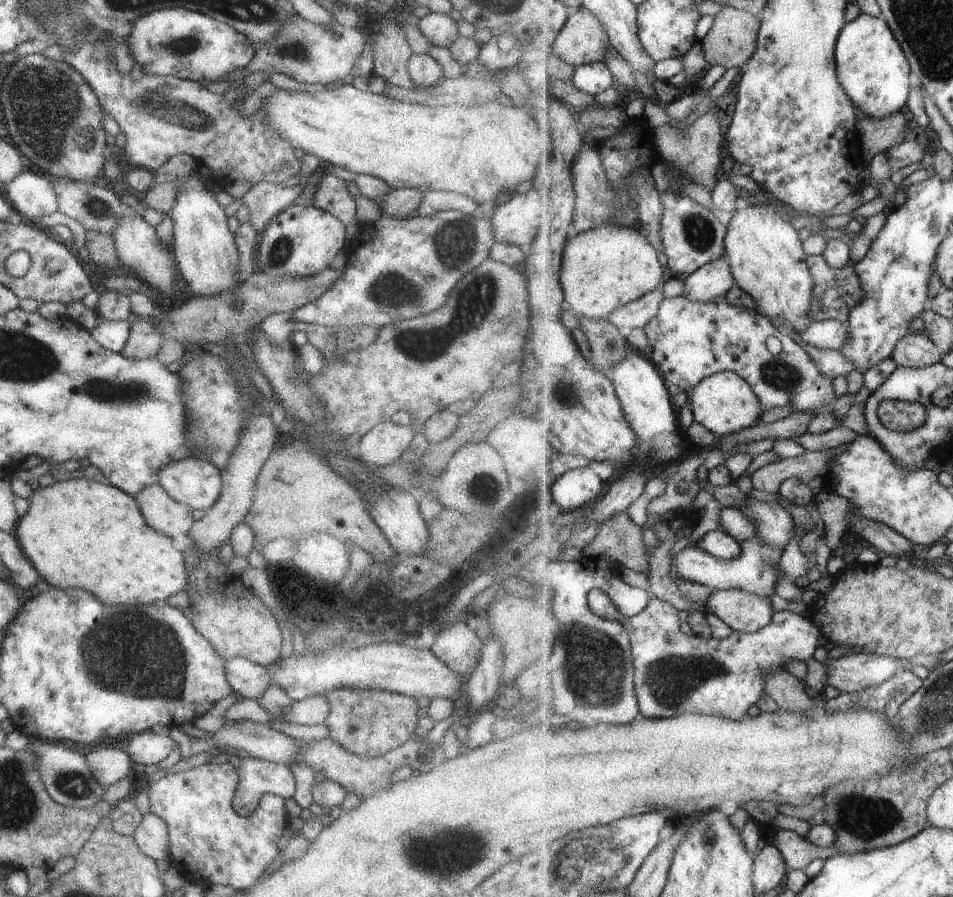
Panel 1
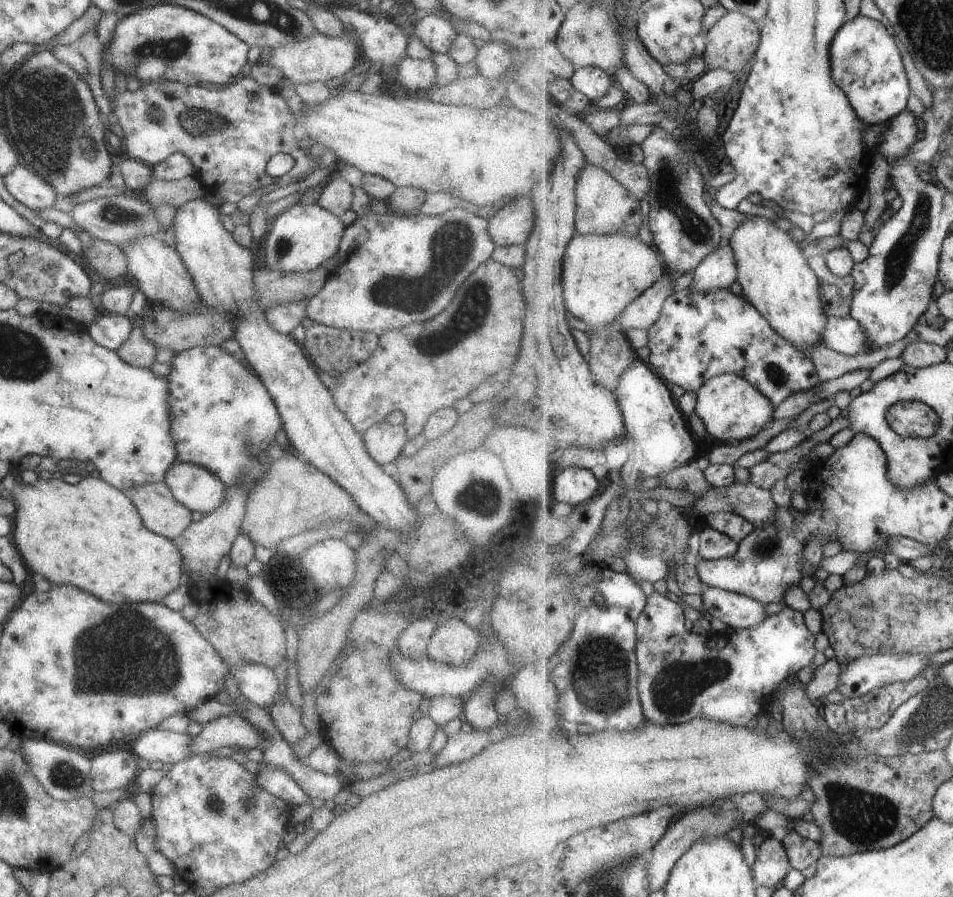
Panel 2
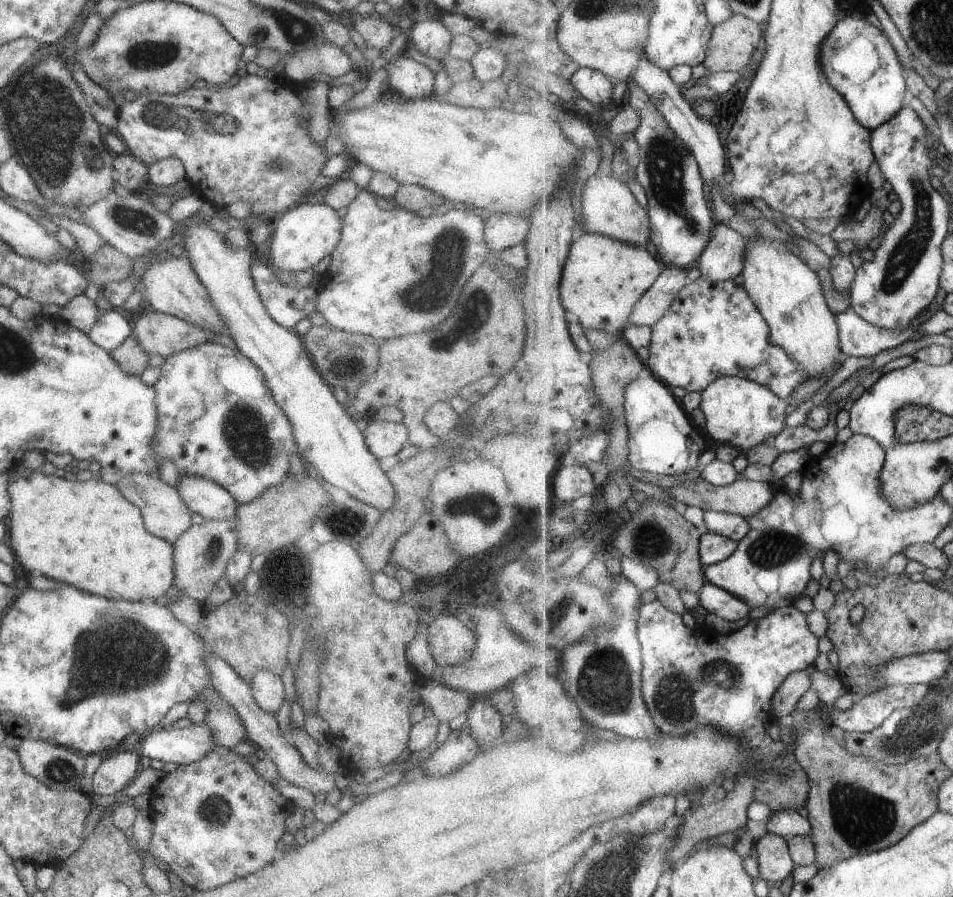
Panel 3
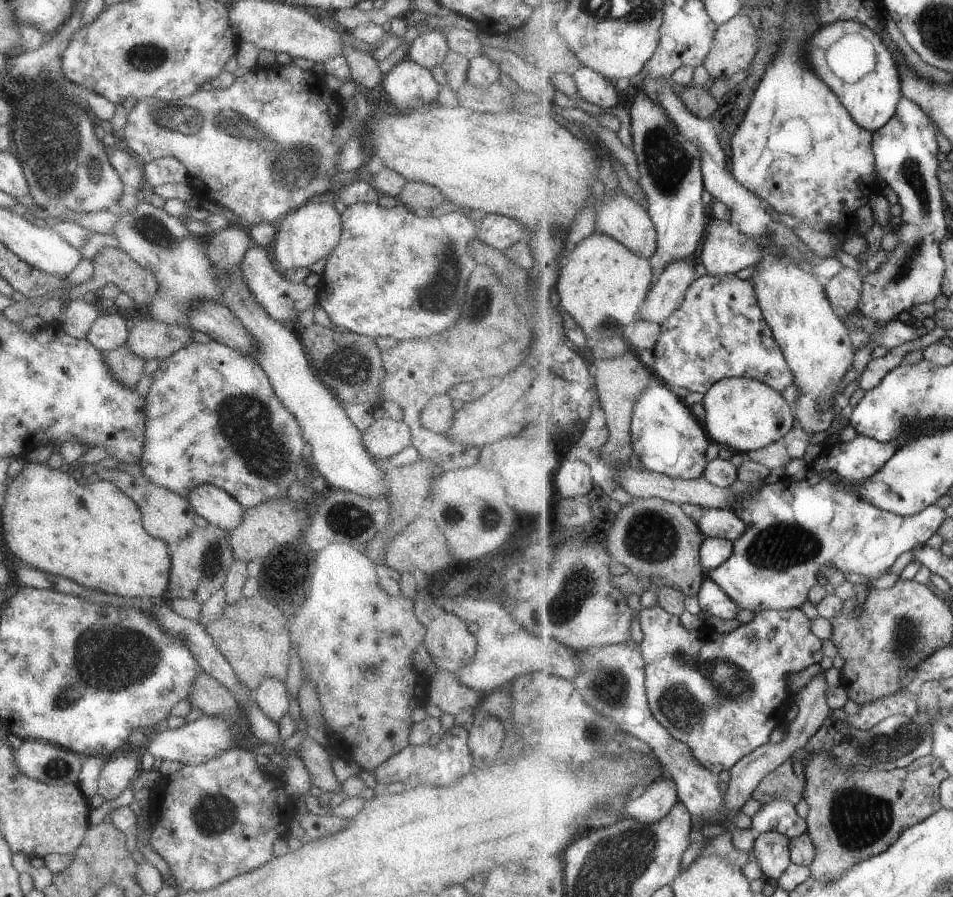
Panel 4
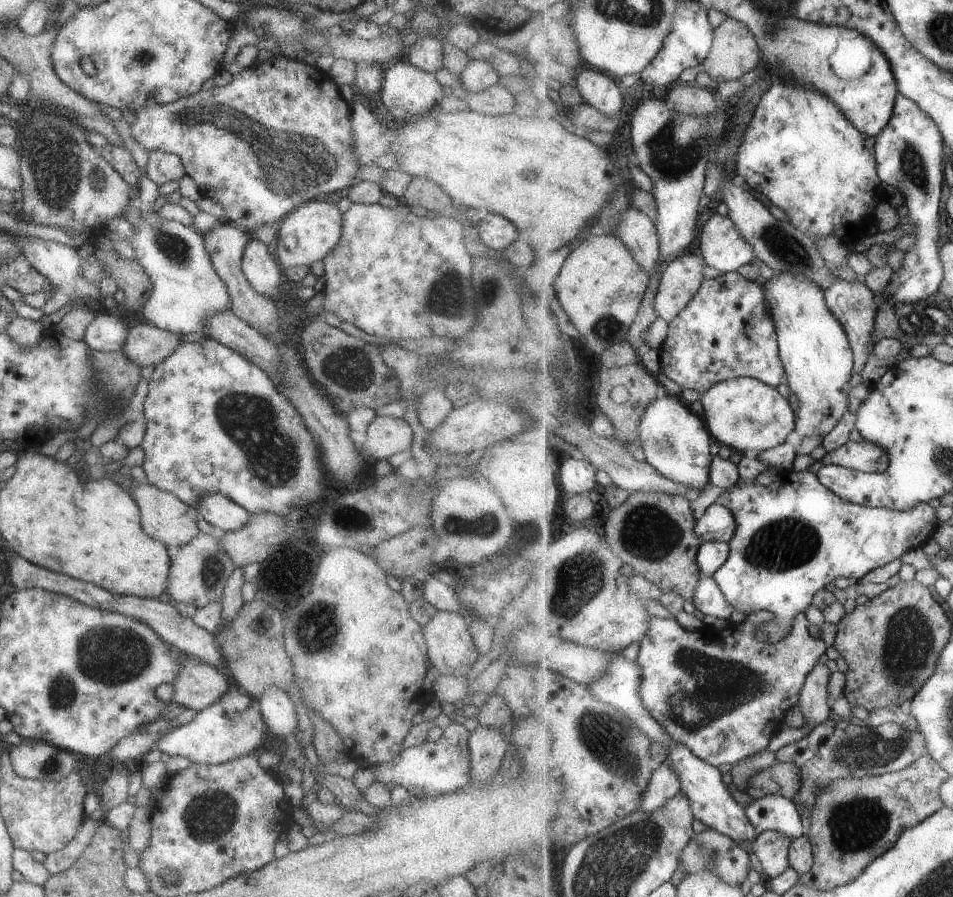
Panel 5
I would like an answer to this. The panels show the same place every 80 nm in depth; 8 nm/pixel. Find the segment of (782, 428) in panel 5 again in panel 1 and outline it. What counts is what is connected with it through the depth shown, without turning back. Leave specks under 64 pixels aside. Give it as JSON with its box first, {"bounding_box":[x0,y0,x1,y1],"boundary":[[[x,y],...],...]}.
{"bounding_box":[690,370,765,440],"boundary":[[[725,370],[704,378],[691,392],[690,402],[695,420],[710,430],[718,440],[722,436],[731,436],[739,430],[757,426],[761,422],[761,413],[765,410],[749,382],[741,375]]]}

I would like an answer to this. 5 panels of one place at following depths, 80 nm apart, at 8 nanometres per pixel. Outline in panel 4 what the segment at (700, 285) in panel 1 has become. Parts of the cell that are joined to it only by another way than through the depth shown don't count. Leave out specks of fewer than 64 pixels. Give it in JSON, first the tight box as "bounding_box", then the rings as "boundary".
{"bounding_box":[700,220,767,275],"boundary":[[[710,220],[700,252],[709,275],[734,275],[767,256],[763,246],[737,230],[730,220]]]}

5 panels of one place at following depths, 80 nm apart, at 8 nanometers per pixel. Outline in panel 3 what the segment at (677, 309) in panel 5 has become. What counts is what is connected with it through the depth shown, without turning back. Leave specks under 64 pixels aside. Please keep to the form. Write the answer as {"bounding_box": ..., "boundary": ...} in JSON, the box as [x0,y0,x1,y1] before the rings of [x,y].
{"bounding_box":[632,267,688,327],"boundary":[[[665,267],[652,288],[641,297],[632,312],[632,324],[652,327],[657,324],[671,308],[678,294],[687,286],[688,269]]]}

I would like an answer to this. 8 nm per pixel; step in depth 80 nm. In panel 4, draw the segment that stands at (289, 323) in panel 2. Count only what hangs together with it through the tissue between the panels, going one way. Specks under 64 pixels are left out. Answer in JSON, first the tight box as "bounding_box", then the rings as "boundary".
{"bounding_box":[240,244,317,322],"boundary":[[[261,244],[247,247],[240,263],[240,273],[256,302],[275,322],[295,322],[299,312],[309,305],[315,305],[317,300],[317,287],[307,287],[305,284],[289,282],[281,272],[274,267],[270,257],[270,250]]]}

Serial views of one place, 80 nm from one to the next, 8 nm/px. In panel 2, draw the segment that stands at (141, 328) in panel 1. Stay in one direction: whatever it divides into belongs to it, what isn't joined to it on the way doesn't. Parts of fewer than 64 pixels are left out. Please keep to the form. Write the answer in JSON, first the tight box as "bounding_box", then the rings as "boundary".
{"bounding_box":[114,327,157,368],"boundary":[[[136,327],[130,330],[129,336],[114,351],[124,363],[147,368],[154,362],[157,349],[143,338],[141,327]]]}

